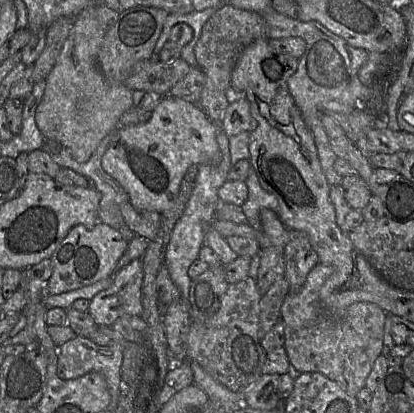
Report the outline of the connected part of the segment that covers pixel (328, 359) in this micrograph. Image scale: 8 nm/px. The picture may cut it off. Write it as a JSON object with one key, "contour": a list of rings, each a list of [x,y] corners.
{"contour":[[[318,262],[309,272],[305,283],[297,292],[289,292],[281,307],[285,329],[284,348],[295,373],[318,372],[335,381],[348,395],[356,397],[365,387],[366,378],[376,358],[382,353],[386,312],[370,302],[357,302],[346,309],[328,309],[320,300],[320,290],[333,273],[333,267]]]}

